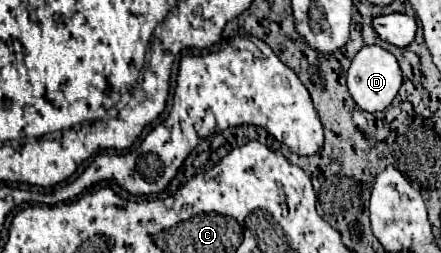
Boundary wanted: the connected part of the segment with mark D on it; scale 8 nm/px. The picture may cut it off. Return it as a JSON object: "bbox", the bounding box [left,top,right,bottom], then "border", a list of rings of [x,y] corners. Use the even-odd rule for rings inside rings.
{"bbox":[346,46,402,112],"border":[[[364,46],[352,58],[346,78],[348,78],[348,92],[350,92],[352,100],[356,102],[358,108],[362,108],[366,112],[384,110],[394,100],[394,96],[398,94],[400,84],[402,84],[402,72],[400,72],[396,58],[380,46]]]}

